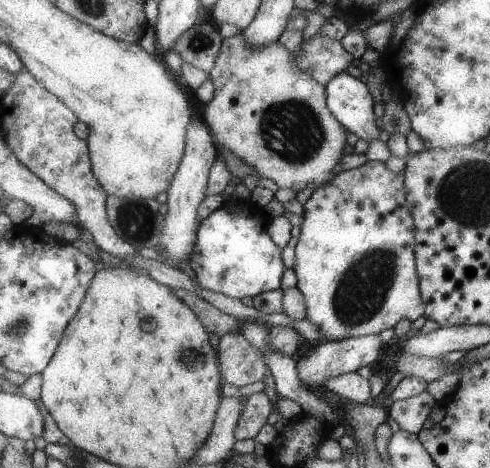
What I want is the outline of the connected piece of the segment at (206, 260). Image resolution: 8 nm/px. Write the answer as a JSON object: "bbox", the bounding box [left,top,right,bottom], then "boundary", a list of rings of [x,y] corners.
{"bbox":[191,202,285,298],"boundary":[[[229,202],[202,220],[191,266],[197,282],[207,290],[231,298],[255,296],[279,290],[285,274],[283,249],[270,233],[271,219],[253,204]]]}

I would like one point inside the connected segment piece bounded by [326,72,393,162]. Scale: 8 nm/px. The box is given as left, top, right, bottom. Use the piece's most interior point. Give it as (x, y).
(350, 99)

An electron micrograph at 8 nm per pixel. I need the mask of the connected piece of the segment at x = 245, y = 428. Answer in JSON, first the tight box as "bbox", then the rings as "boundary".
{"bbox":[237,391,273,440],"boundary":[[[260,391],[245,398],[243,412],[237,424],[237,440],[254,439],[261,432],[261,428],[267,424],[273,410],[273,402],[267,396],[267,392]]]}

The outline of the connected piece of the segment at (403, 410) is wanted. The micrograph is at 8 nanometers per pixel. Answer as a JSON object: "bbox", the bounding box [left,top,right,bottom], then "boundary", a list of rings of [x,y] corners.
{"bbox":[389,390,436,434],"boundary":[[[425,390],[419,396],[394,402],[389,413],[399,424],[399,428],[418,434],[423,430],[423,424],[431,416],[436,403],[435,398]]]}

